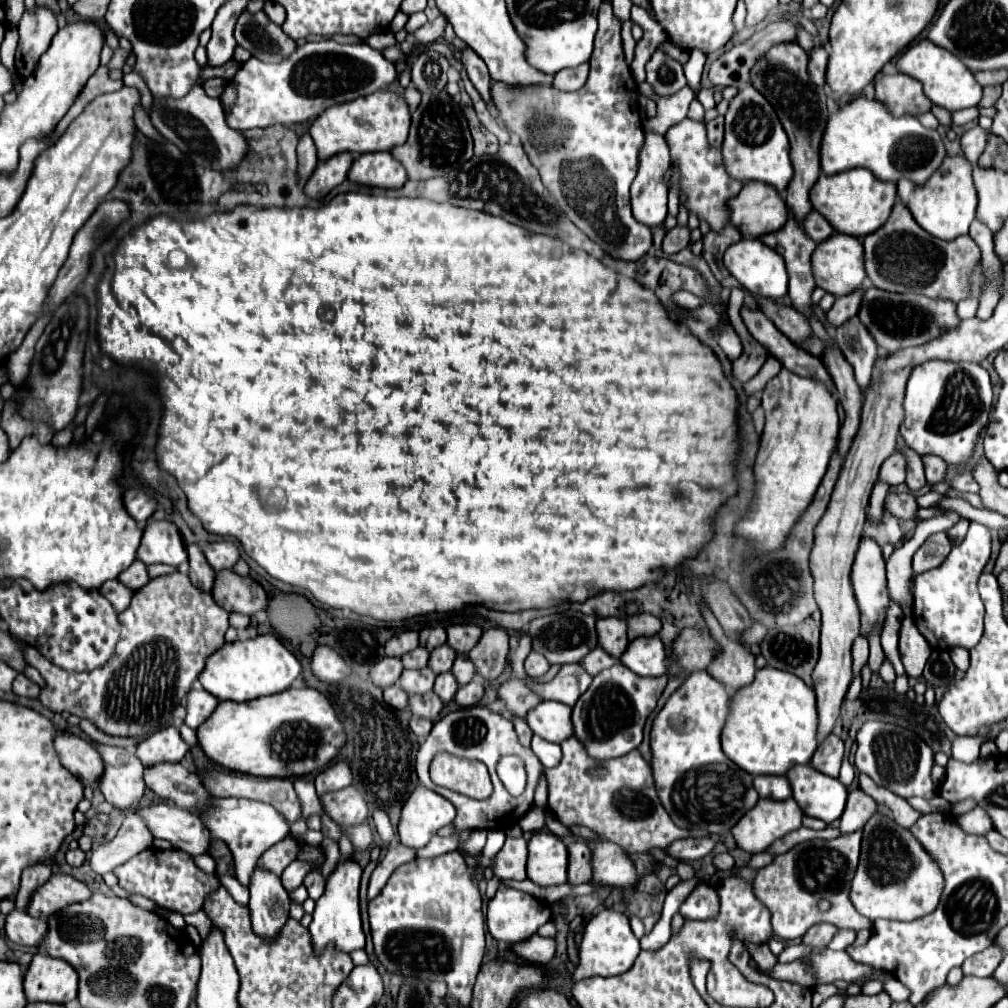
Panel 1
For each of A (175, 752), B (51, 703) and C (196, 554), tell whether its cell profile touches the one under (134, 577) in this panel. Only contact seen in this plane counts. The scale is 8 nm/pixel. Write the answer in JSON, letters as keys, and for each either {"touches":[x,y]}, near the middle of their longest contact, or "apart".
{"A":"apart","B":{"touches":[142,585]},"C":"apart"}

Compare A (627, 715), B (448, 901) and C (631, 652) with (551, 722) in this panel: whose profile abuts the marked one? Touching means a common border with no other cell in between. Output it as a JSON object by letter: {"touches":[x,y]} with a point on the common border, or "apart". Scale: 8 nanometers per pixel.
{"A":{"touches":[572,721]},"B":"apart","C":"apart"}

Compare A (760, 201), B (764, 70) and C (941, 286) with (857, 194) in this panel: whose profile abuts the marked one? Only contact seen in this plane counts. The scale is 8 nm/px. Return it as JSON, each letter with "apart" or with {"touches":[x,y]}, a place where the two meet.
{"A":"apart","B":{"touches":[809,192]},"C":{"touches":[885,220]}}

